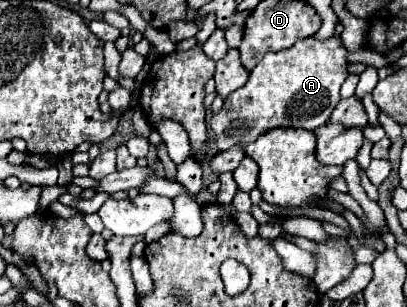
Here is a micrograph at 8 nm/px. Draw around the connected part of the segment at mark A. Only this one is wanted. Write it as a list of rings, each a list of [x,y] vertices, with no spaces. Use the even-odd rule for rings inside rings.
[[[337,35],[331,37],[331,43],[315,43],[313,37],[307,37],[289,49],[267,53],[251,71],[249,81],[229,93],[223,109],[213,113],[211,129],[217,149],[225,151],[233,145],[253,143],[259,135],[277,127],[317,129],[325,125],[341,99],[339,89],[349,75],[345,55],[347,49]]]

